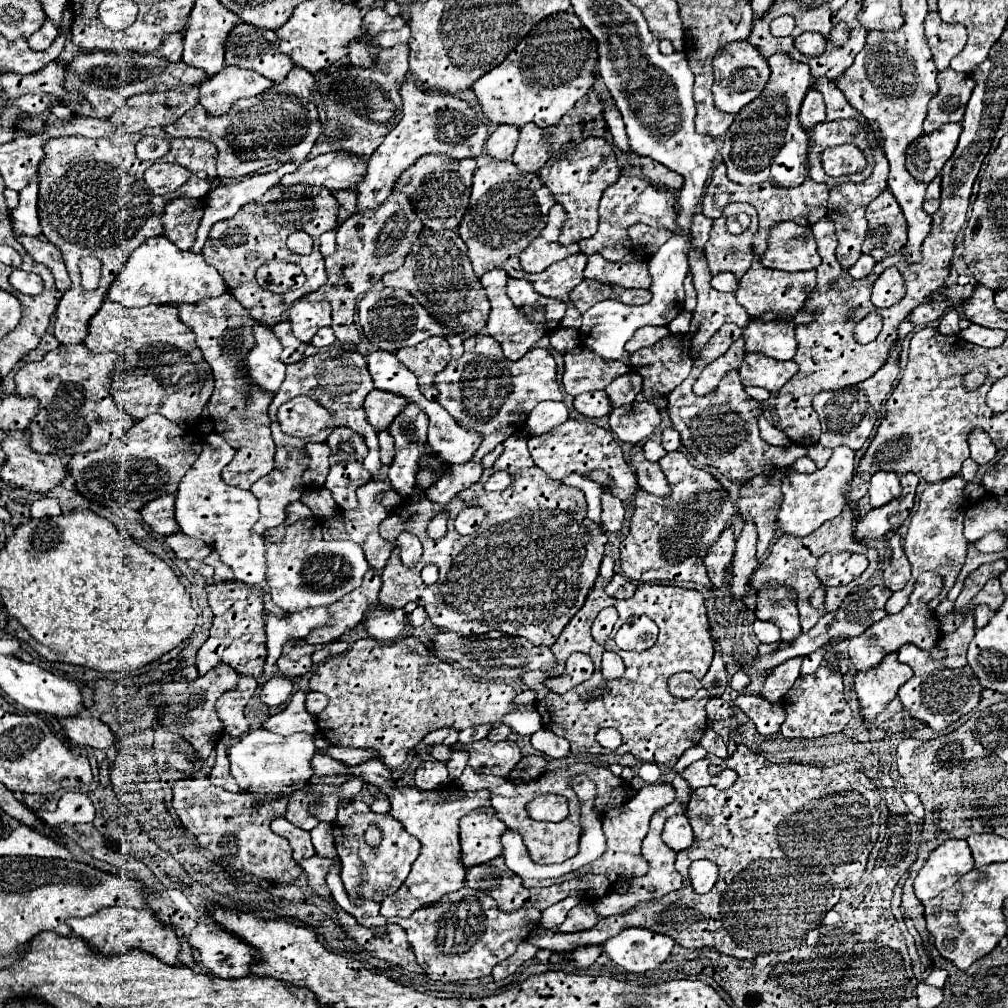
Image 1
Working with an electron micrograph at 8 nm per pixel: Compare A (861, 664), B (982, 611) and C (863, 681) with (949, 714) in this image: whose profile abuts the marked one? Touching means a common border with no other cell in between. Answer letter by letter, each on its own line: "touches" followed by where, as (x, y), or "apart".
A: touches (915, 646)
B: touches (973, 621)
C: touches (911, 670)

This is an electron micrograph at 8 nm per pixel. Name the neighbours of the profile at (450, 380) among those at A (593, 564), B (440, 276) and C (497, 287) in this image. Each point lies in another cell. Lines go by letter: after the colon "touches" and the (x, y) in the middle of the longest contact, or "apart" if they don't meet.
A: touches (455, 495)
B: touches (473, 334)
C: touches (502, 350)

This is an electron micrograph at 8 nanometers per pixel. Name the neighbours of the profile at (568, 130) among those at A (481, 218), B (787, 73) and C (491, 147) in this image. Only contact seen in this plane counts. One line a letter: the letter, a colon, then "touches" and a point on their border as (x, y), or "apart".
A: touches (520, 169)
B: apart
C: touches (516, 143)

